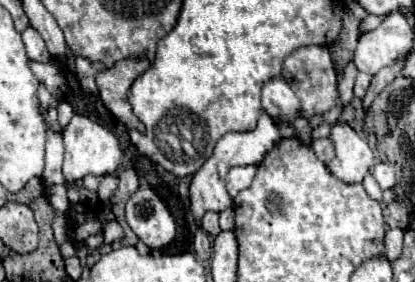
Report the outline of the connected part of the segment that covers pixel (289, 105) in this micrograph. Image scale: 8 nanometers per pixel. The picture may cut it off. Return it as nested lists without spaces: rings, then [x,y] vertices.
[[[277,76],[265,82],[261,90],[261,104],[269,116],[281,122],[279,126],[281,136],[293,136],[291,118],[301,106],[299,106],[299,98],[295,96],[295,92],[289,88],[289,84],[283,78]]]

